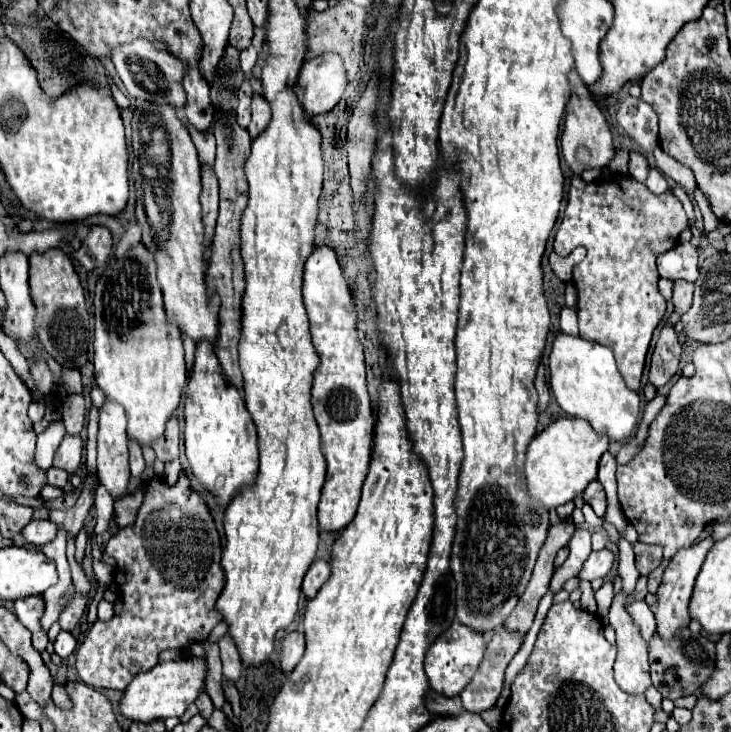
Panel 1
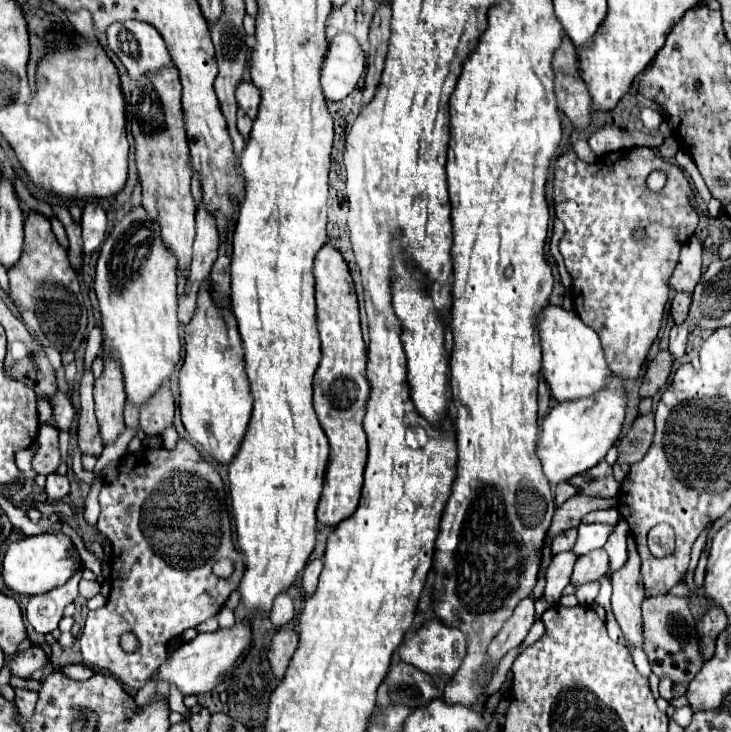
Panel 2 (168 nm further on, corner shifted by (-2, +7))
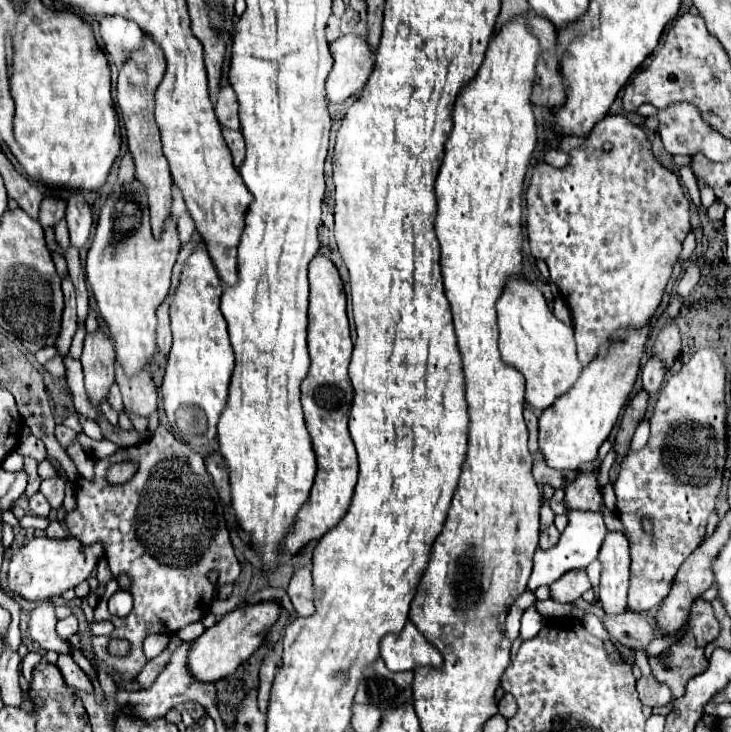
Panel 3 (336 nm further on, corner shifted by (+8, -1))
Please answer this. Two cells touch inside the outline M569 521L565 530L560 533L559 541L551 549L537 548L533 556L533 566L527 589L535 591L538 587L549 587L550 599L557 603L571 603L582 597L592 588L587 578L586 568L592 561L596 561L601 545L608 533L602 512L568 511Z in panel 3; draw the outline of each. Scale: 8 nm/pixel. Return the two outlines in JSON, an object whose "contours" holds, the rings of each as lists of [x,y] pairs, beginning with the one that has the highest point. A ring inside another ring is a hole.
{"contours":[[[[568,511],[569,521],[565,530],[560,533],[559,541],[551,549],[537,548],[533,556],[533,566],[527,589],[535,591],[538,587],[550,587],[558,581],[563,574],[576,569],[587,568],[592,561],[596,561],[601,550],[601,545],[608,533],[602,512]]],[[[586,568],[576,569],[563,574],[558,581],[550,585],[550,599],[557,603],[573,604],[590,588],[592,585],[587,578]]]]}

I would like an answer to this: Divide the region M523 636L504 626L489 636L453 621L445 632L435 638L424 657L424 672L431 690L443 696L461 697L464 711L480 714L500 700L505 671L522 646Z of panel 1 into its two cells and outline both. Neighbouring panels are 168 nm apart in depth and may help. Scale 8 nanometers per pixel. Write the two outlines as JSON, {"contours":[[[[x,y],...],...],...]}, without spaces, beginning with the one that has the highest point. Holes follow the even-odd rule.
{"contours":[[[[453,621],[445,632],[435,638],[425,653],[424,672],[427,675],[430,689],[447,697],[460,694],[481,665],[487,638],[488,636],[471,630],[458,621]]],[[[504,626],[498,627],[498,629],[489,634],[481,665],[477,668],[477,672],[475,672],[473,679],[469,681],[467,687],[458,694],[461,697],[464,711],[480,714],[496,705],[496,702],[500,700],[500,694],[505,685],[504,679],[507,665],[519,652],[522,646],[522,639],[523,636],[520,633],[514,633],[514,631],[510,631]]]]}

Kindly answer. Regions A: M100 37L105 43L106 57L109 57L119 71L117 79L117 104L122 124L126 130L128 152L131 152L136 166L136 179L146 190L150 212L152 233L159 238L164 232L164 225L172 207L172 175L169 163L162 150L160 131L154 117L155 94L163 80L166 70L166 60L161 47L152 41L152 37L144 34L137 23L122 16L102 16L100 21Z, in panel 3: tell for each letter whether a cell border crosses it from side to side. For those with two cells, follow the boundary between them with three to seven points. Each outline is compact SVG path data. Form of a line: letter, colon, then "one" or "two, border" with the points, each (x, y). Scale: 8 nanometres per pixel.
A: two, border (144, 34), (140, 47), (127, 58), (120, 68)

